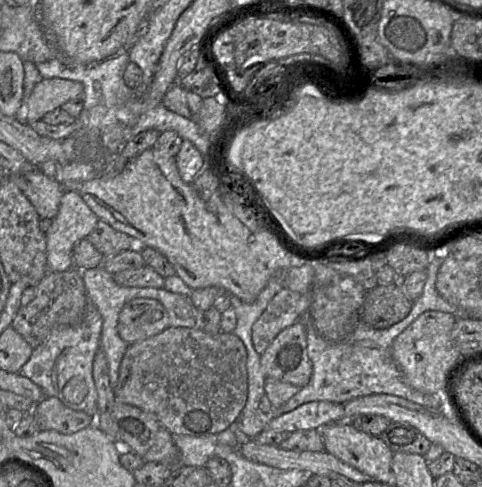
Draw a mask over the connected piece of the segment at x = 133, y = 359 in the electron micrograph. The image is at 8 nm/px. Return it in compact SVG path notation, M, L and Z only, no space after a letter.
M168 327L151 338L128 346L121 361L115 394L117 401L155 415L172 435L218 434L238 420L247 402L246 347L231 332L209 334L201 329Z

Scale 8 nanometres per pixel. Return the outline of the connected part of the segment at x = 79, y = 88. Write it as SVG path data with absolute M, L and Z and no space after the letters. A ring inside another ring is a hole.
M43 78L35 84L15 117L20 122L33 123L51 111L61 108L77 117L83 109L84 87L81 82Z

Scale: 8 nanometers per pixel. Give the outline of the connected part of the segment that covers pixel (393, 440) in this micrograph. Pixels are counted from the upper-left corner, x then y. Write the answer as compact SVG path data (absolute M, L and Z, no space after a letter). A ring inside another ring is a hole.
M390 421L379 437L393 452L424 456L431 445L431 442L418 429L403 422Z

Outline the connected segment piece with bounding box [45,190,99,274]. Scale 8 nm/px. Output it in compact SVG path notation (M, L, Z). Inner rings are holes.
M65 190L57 215L53 218L52 225L45 233L47 257L46 274L53 272L64 272L74 268L72 260L72 250L74 246L92 232L97 222L98 216L85 203L80 193L74 190Z

